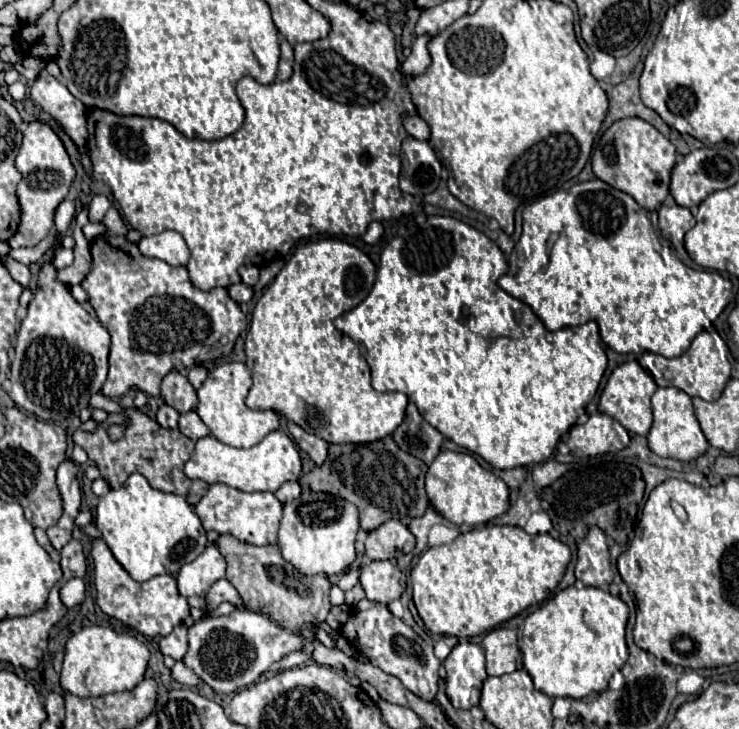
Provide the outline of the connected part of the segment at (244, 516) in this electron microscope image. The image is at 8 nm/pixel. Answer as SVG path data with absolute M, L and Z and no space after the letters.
M211 484L207 494L195 504L195 514L201 518L205 530L215 530L219 534L233 534L245 544L265 546L277 544L277 530L281 522L281 502L271 492L241 492L225 484Z

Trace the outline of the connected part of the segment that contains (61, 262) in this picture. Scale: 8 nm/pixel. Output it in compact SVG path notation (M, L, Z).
M53 250L53 256L51 256L51 264L61 270L61 268L67 268L73 264L73 250Z

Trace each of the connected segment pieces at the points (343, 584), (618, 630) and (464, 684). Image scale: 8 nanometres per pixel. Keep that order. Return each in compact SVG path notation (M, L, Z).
M349 570L349 572L345 572L345 574L341 576L341 580L339 580L337 586L347 592L347 590L351 590L357 582L359 582L359 572L357 572L357 570Z
M573 584L561 592L557 592L551 600L543 602L535 612L531 612L523 622L523 666L535 682L535 688L551 698L567 696L567 698L585 698L591 692L601 692L607 688L609 678L615 670L619 670L629 652L625 644L625 626L627 626L629 610L627 604L619 596L611 596L607 590L595 586Z
M461 640L443 662L447 670L447 696L459 710L469 710L479 704L481 686L487 678L485 654L475 642Z

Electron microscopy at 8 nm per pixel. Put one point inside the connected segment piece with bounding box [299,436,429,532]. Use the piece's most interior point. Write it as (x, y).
(384, 482)

